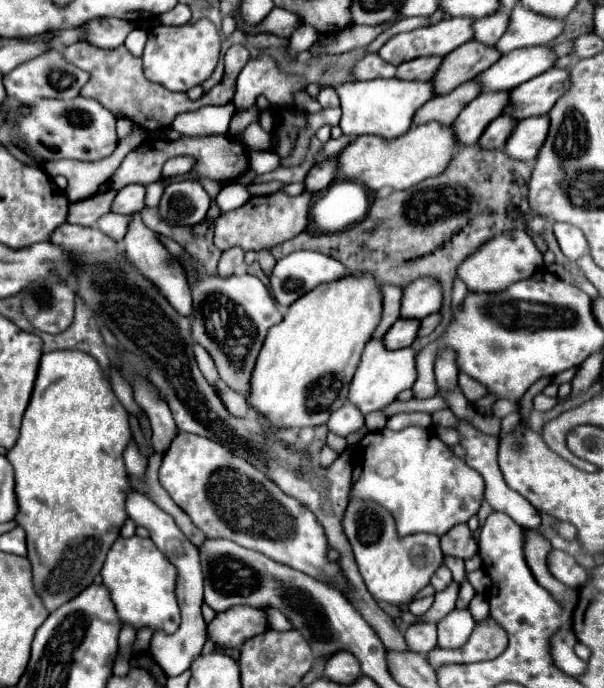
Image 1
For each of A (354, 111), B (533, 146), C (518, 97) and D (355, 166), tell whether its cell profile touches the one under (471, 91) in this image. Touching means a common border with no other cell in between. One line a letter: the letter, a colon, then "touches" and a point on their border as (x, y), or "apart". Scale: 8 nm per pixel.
A: touches (419, 108)
B: apart
C: apart
D: touches (433, 120)

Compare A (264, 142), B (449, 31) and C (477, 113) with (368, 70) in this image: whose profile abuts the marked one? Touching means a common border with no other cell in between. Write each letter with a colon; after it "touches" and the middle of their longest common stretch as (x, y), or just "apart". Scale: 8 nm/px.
A: apart
B: touches (384, 60)
C: apart

